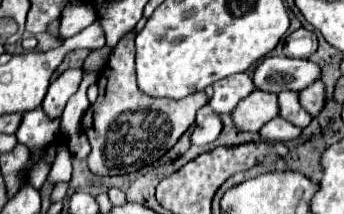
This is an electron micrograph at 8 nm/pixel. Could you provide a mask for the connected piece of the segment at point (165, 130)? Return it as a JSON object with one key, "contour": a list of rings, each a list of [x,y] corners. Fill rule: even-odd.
{"contour":[[[132,29],[114,47],[108,65],[98,77],[98,101],[90,105],[82,119],[82,131],[88,135],[92,145],[88,167],[94,175],[124,175],[152,165],[178,143],[196,121],[198,109],[202,109],[210,99],[206,91],[192,93],[184,99],[152,99],[150,95],[144,95],[138,89],[134,75],[134,37],[136,31]]]}

